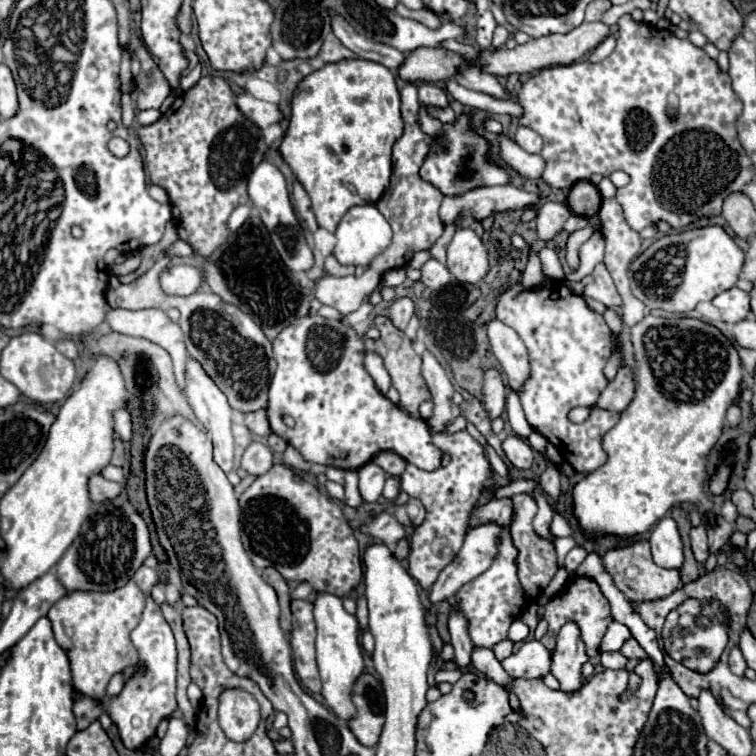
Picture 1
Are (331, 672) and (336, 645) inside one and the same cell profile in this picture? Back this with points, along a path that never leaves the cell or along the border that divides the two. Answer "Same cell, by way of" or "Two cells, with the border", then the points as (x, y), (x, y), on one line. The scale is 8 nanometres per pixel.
Same cell, by way of (350, 662)

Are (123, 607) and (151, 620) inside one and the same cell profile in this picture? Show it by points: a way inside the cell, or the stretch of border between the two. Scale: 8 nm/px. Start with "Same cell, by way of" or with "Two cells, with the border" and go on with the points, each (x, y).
Two cells, with the border (132, 579), (146, 594), (146, 606), (142, 620), (130, 635), (130, 639), (139, 653), (139, 664)

